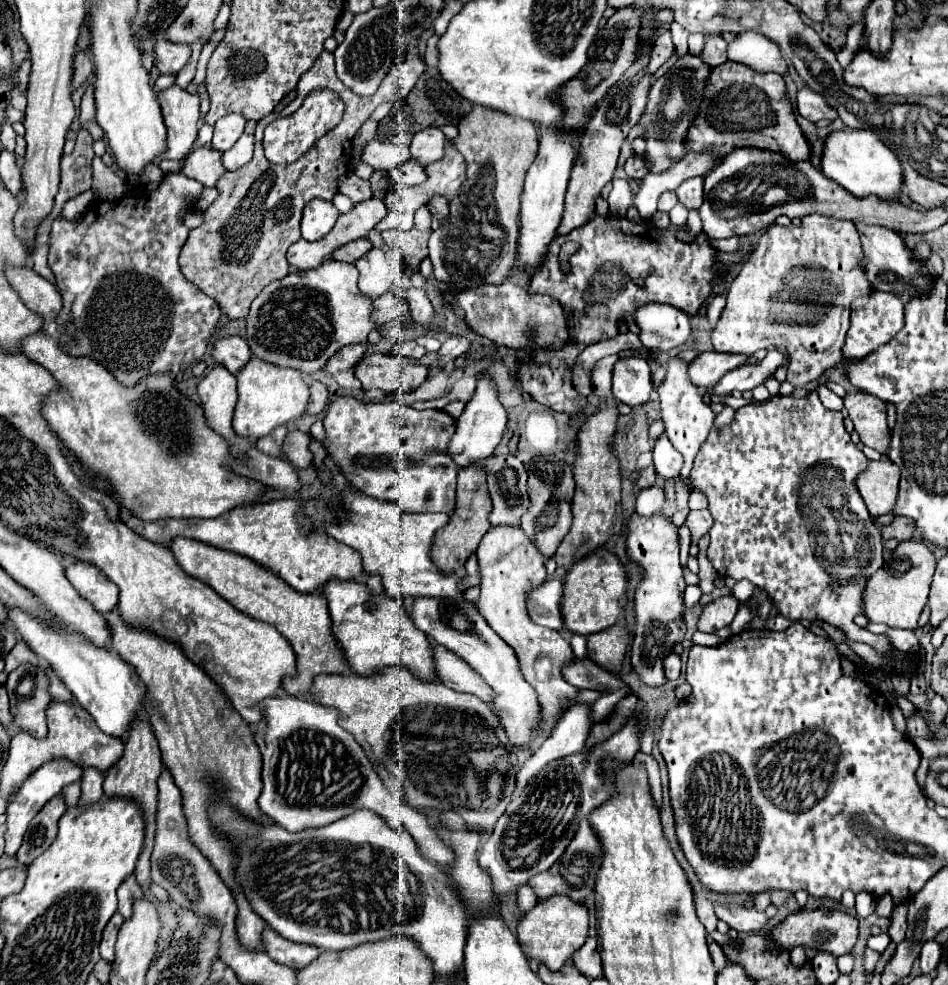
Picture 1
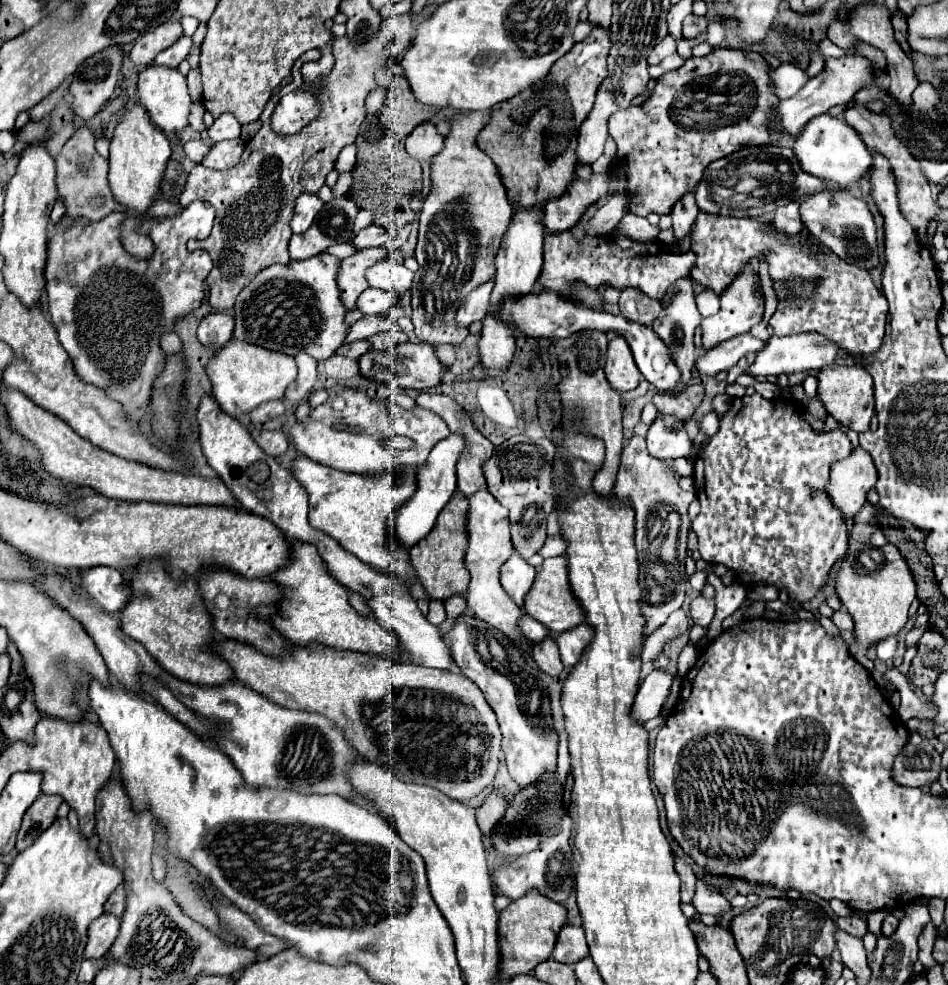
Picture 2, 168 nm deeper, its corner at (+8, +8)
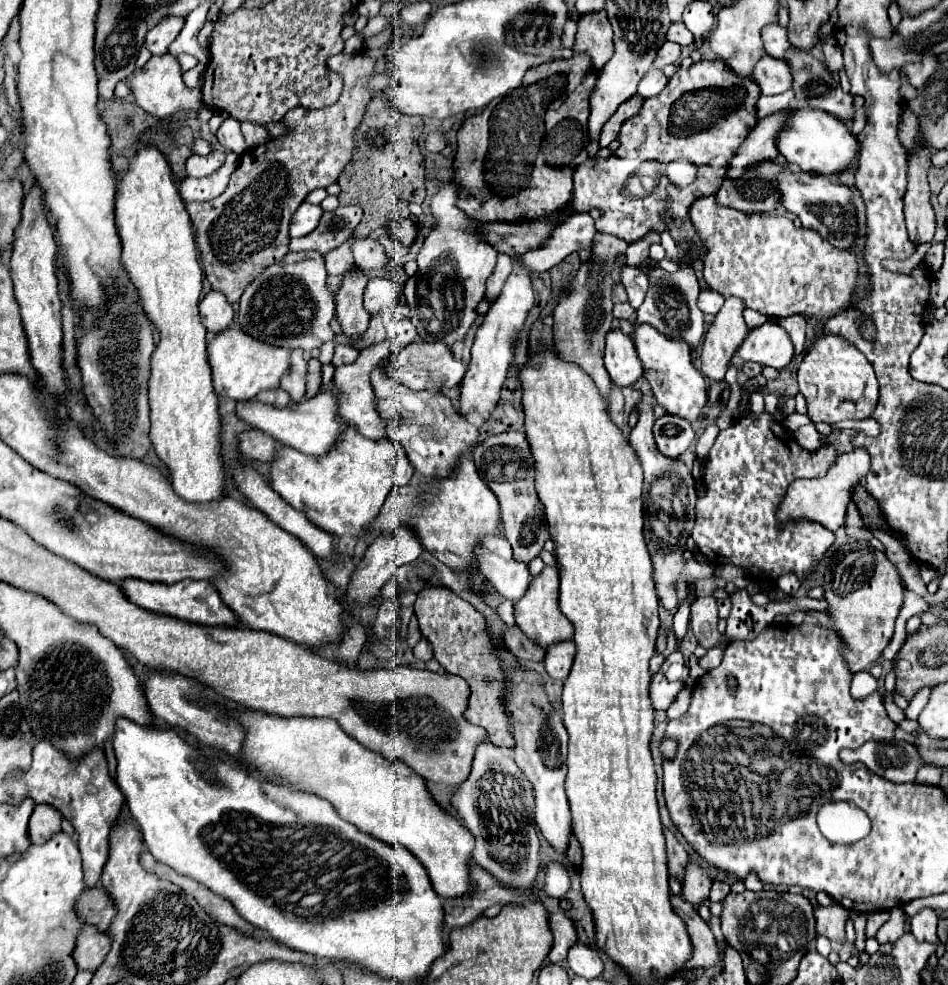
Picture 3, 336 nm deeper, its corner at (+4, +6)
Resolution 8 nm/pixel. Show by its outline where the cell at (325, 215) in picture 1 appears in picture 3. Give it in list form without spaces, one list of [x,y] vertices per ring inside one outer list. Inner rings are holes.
[[[304,201],[296,213],[292,215],[290,221],[290,237],[304,237],[308,233],[312,233],[322,217],[322,207],[320,205],[312,205],[308,201]]]

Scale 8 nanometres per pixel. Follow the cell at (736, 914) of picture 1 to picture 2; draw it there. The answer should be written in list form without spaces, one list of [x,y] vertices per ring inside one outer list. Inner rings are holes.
[[[702,881],[696,883],[692,905],[696,907],[698,913],[710,913],[710,915],[716,915],[716,917],[730,911],[728,899],[724,895],[720,895],[720,891],[716,887],[706,885]]]

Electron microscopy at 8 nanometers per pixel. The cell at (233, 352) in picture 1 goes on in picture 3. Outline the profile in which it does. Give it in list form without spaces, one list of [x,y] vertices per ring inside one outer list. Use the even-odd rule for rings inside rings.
[[[210,291],[202,301],[200,301],[200,317],[208,333],[220,333],[232,325],[234,311],[228,305],[226,297],[218,291]]]

